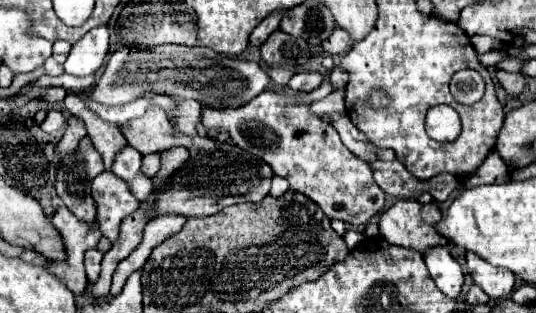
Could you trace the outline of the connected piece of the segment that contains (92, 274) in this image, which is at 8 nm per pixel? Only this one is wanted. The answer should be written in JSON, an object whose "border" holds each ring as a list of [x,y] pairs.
{"border":[[[96,248],[86,252],[84,264],[86,264],[86,274],[88,274],[88,280],[90,280],[90,282],[96,282],[96,280],[98,280],[98,274],[100,274],[100,262],[102,262],[102,252],[98,252]]]}

